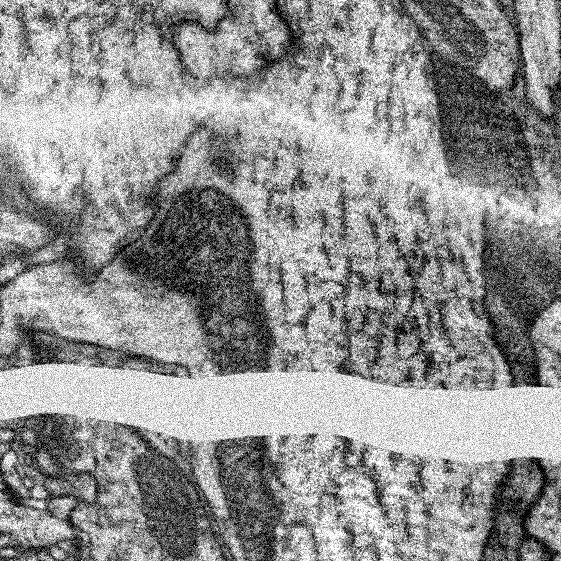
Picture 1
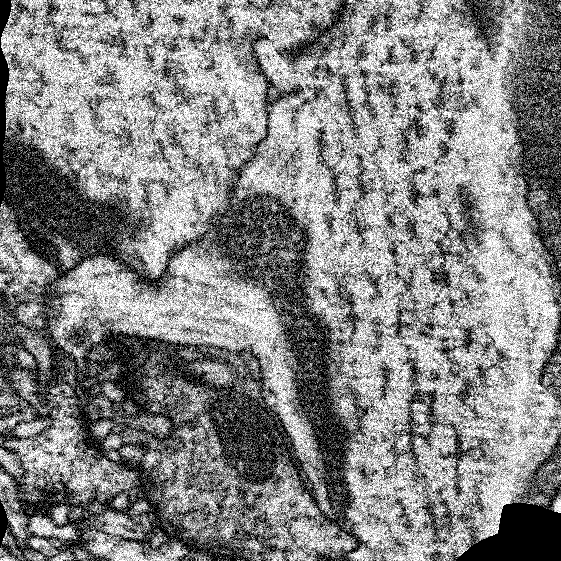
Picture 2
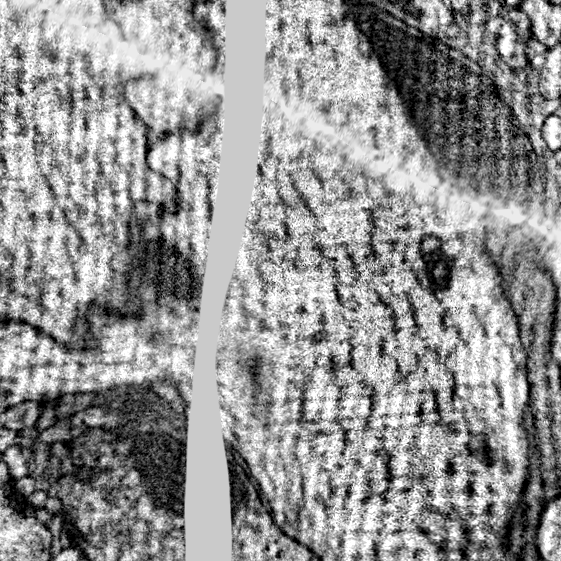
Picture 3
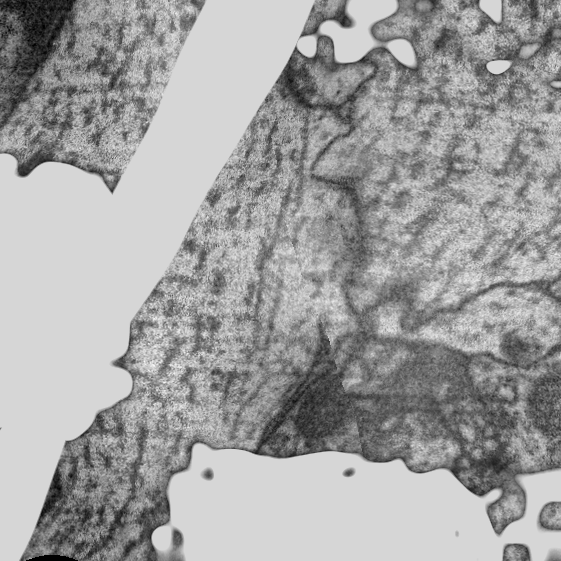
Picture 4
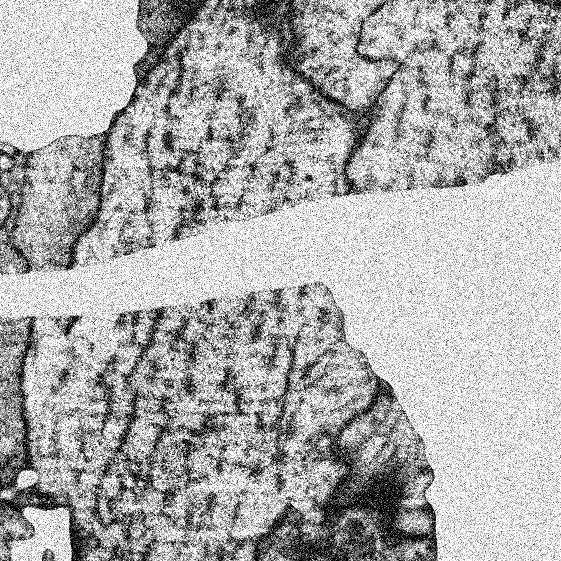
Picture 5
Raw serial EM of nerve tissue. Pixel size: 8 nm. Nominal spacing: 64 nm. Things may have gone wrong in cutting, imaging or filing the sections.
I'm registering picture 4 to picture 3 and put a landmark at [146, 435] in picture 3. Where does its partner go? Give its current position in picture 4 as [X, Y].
[366, 396]

